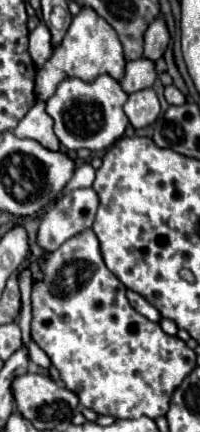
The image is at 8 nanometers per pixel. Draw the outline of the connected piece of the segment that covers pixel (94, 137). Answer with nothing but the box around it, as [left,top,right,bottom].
[45,74,129,150]

